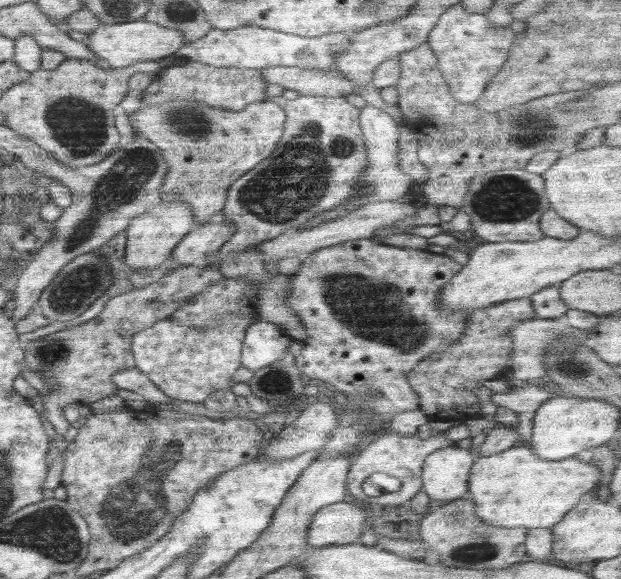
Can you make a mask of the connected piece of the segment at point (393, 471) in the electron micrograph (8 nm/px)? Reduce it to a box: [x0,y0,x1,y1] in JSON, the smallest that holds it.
[346,429,456,505]

